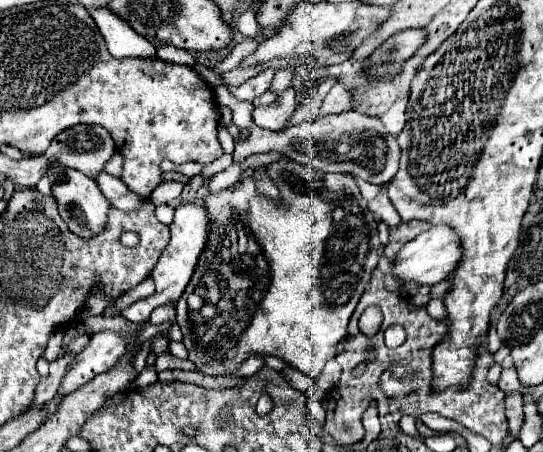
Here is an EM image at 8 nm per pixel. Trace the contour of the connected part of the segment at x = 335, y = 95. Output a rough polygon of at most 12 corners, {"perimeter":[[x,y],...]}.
{"perimeter":[[334,85],[326,95],[320,115],[354,107],[354,89]]}

